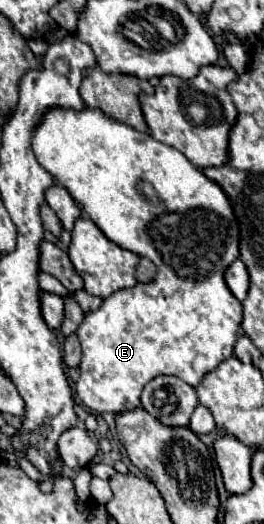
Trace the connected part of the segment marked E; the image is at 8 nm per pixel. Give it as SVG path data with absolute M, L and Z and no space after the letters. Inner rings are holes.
M92 107L46 109L32 131L32 151L112 243L148 257L158 267L154 281L112 293L98 311L86 313L78 327L82 361L76 393L82 403L98 413L124 413L142 407L140 393L156 375L174 375L196 387L206 371L232 355L242 323L242 305L224 283L226 267L238 257L238 225L220 185L210 181L174 147Z

